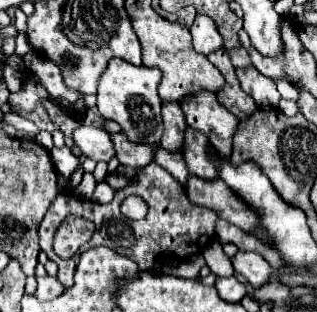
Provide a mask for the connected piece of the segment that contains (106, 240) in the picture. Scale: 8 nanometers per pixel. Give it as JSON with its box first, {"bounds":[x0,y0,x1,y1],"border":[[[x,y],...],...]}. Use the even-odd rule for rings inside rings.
{"bounds":[38,162,218,284],"border":[[[154,162],[148,164],[146,168],[142,168],[142,174],[138,174],[130,186],[118,190],[116,196],[114,196],[114,200],[110,204],[82,202],[72,192],[60,192],[58,198],[52,202],[50,210],[46,212],[46,218],[42,220],[38,234],[40,234],[40,248],[60,268],[58,270],[58,280],[62,284],[64,284],[64,278],[70,278],[74,274],[76,264],[80,260],[80,254],[74,254],[72,258],[64,260],[64,258],[58,258],[58,254],[54,254],[54,250],[52,250],[54,232],[66,220],[66,216],[70,216],[70,214],[88,218],[88,220],[92,220],[96,224],[96,230],[94,230],[92,238],[80,248],[80,254],[86,252],[88,248],[94,248],[94,246],[108,246],[108,248],[116,250],[118,254],[128,256],[130,260],[134,260],[138,264],[138,268],[154,268],[158,256],[168,256],[168,258],[184,260],[184,258],[202,254],[202,250],[214,238],[214,224],[218,220],[218,216],[212,210],[206,210],[204,206],[192,204],[186,198],[184,186],[180,182],[176,182],[170,172],[162,170]],[[130,194],[142,196],[146,200],[146,204],[148,204],[148,216],[144,220],[128,220],[128,218],[124,218],[120,214],[120,202],[126,196],[130,196]]]}

